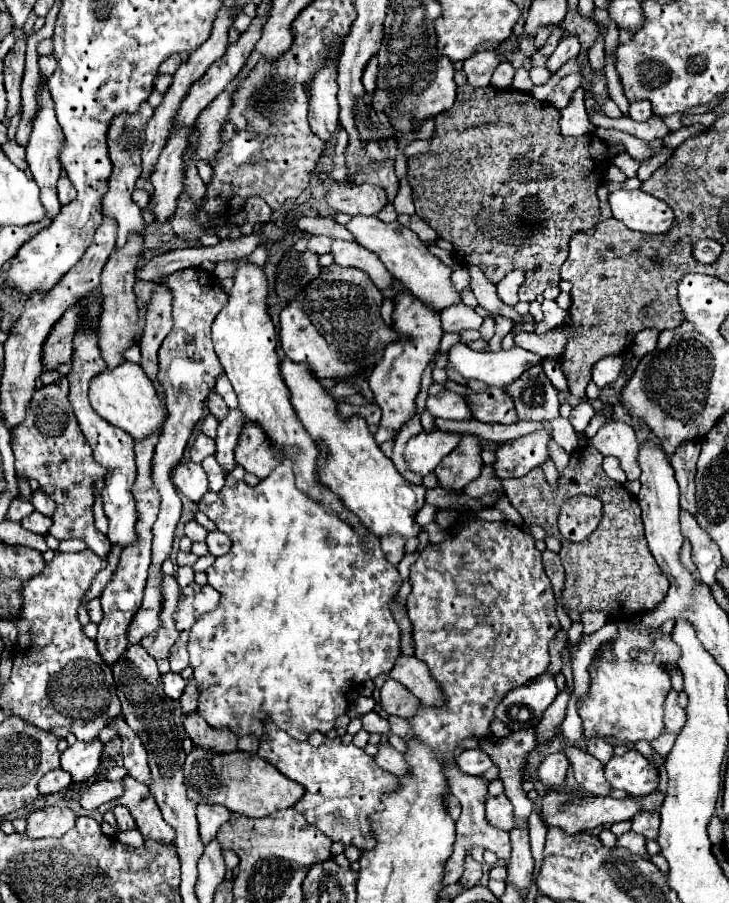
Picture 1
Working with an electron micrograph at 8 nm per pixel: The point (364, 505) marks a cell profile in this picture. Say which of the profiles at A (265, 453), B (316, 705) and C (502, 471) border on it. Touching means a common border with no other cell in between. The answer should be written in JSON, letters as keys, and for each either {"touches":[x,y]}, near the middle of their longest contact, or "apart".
{"A":"apart","B":{"touches":[374,534]},"C":"apart"}

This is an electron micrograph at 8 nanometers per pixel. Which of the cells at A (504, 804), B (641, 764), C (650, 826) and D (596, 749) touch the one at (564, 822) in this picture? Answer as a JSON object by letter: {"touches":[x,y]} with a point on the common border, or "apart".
{"A":"apart","B":{"touches":[643,795]},"C":{"touches":[645,811]},"D":"apart"}

